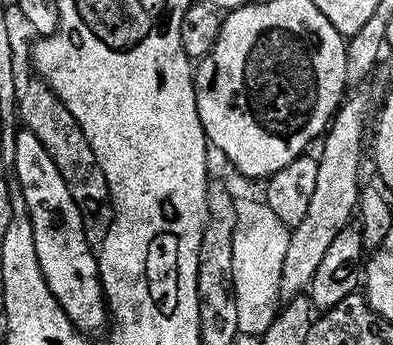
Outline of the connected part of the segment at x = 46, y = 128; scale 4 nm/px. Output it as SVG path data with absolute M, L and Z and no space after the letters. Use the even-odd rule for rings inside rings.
M35 80L28 87L23 87L18 98L18 118L23 129L34 132L38 140L42 140L42 148L50 152L50 160L58 164L58 172L62 172L62 180L66 180L66 188L70 188L70 196L74 196L74 204L78 204L80 215L84 221L84 231L88 243L96 248L106 240L112 227L112 207L106 176L94 156L94 148L86 140L78 120L58 100L58 96L47 86L43 80Z

